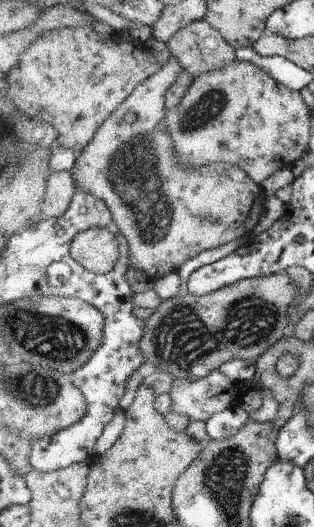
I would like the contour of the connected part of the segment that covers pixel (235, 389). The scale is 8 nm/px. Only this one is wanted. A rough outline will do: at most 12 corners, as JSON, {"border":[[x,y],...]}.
{"border":[[221,369],[177,378],[173,412],[211,420],[236,406],[240,390]]}

